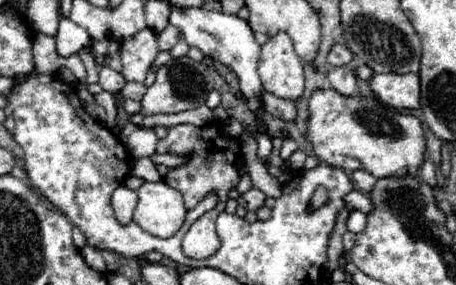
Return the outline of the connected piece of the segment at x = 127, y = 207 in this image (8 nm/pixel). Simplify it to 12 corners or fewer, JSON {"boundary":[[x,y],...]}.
{"boundary":[[119,185],[113,191],[117,221],[129,223],[137,205],[137,191]]}

